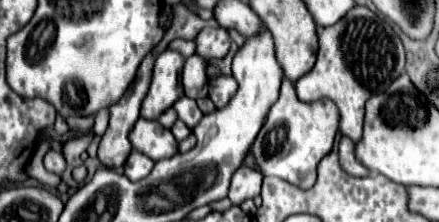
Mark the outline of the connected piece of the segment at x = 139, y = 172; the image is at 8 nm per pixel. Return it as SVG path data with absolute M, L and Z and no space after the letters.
M132 150L130 158L124 164L124 176L128 176L132 182L138 182L138 180L142 180L142 178L146 178L150 174L152 166L154 166L154 160L146 158L138 150Z

